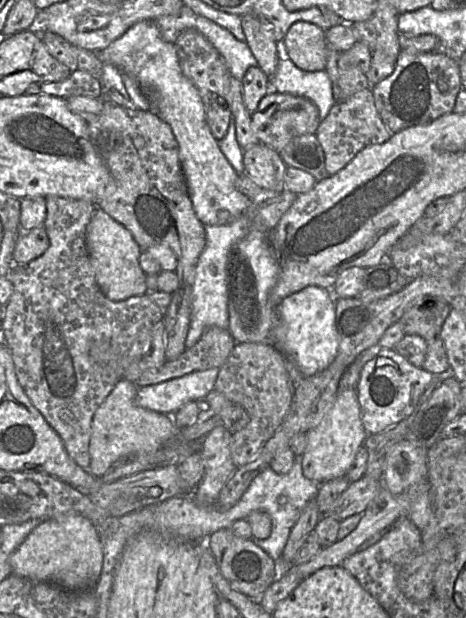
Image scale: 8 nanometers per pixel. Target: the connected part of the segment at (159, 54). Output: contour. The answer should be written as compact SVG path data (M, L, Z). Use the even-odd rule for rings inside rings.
M143 20L139 21L136 24L134 24L132 27L130 27L121 37L113 41L108 47L106 47L103 50L100 50L98 52L95 52L97 57L102 63L110 63L117 67L120 72L123 74L123 76L127 76L133 79L135 82L142 98L147 104L146 110L149 111L150 113L156 115L159 117L161 120L166 122L172 129L172 132L176 138L176 141L178 143L178 148L179 148L179 160L181 163L184 179L186 182L187 186L187 191L188 195L190 197L194 212L199 219L199 221L204 225L204 226L217 226L217 225L224 225L235 219L236 217L245 214L248 212L250 206L251 206L251 199L246 197L242 192L240 192L236 188L236 181L237 181L237 176L238 174L236 171L233 169L233 167L230 165L226 157L223 155L221 152L218 141L213 137L209 126L206 122L205 118L205 111L204 111L204 105L201 99L201 96L199 94L198 89L196 86L192 83L191 80L189 80L184 73L181 70L181 66L176 54L176 49L174 43L165 41L161 35L160 32L157 28L157 25L154 20Z

